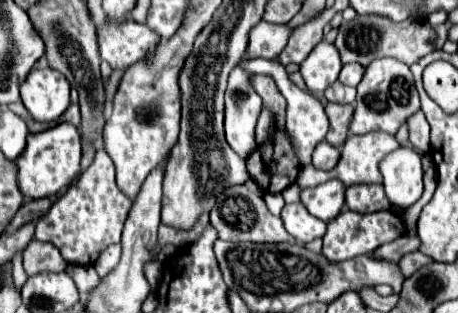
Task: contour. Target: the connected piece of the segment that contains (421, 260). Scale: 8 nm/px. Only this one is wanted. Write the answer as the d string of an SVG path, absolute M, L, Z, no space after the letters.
M420 251L408 253L408 255L404 255L404 257L398 261L404 277L410 277L412 273L416 273L420 267L424 267L424 265L428 265L428 263L432 263L432 259L430 259L428 255L424 255L424 253L420 253Z

